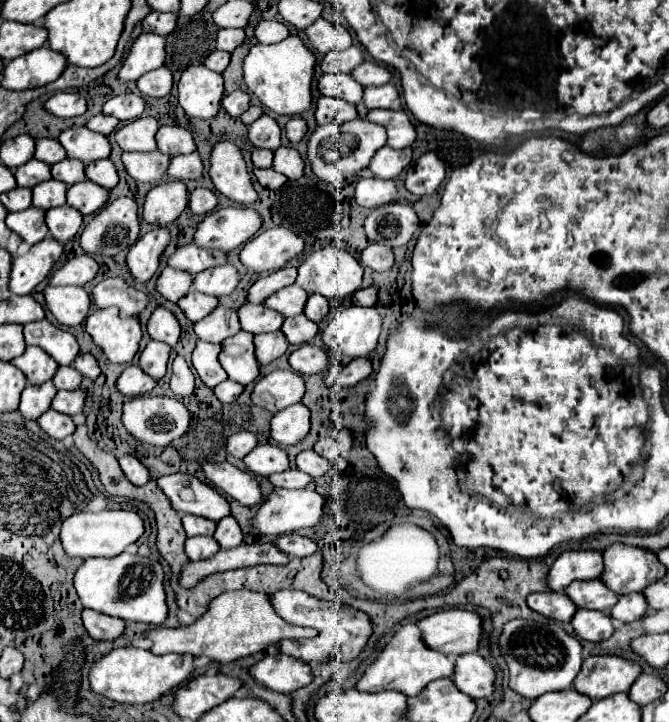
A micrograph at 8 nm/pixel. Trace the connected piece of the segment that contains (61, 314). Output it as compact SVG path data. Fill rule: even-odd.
M68 285L68 287L46 287L44 289L46 305L58 319L58 323L74 327L80 325L90 311L90 295L84 287Z

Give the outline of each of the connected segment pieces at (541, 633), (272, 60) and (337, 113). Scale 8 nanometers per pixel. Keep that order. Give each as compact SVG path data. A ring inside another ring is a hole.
M528 619L506 623L500 635L500 647L510 669L510 687L528 699L536 699L548 691L570 689L584 661L582 645L576 637L570 637L558 625Z
M296 35L274 43L254 45L244 59L244 77L250 93L254 93L270 111L278 115L300 115L312 107L312 79L314 79L316 55Z
M320 97L316 105L316 121L318 125L326 123L346 123L358 117L358 111L354 105L336 99L336 97Z

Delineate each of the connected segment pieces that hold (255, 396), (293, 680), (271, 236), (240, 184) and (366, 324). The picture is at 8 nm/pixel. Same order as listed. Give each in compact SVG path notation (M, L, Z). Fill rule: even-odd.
M276 369L264 375L252 393L252 401L270 413L276 413L304 397L304 379L296 371Z
M290 655L264 657L250 669L252 677L278 693L294 693L312 683L312 667L302 659L294 659Z
M274 227L250 239L240 251L240 261L246 269L254 273L276 271L284 267L290 259L300 255L302 249L302 237L286 227Z
M220 141L214 145L210 155L210 177L214 187L230 201L252 205L258 199L246 161L240 149L230 141Z
M350 305L332 319L326 331L334 335L338 343L338 349L330 349L338 357L366 357L378 345L378 337L382 333L382 315L376 307Z

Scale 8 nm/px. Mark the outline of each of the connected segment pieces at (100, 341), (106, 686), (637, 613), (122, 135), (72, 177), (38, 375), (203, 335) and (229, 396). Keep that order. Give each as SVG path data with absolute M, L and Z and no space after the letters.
M116 307L90 313L86 319L86 331L112 363L130 363L138 353L142 339L140 319L136 315L120 317Z
M122 647L122 649L112 649L108 655L98 659L96 667L90 671L90 685L96 693L128 703L128 705L138 705L138 703L152 703L160 699L164 693L170 689L184 685L188 677L194 673L194 661L196 657L192 655L154 655L150 649L138 649L138 647Z
M622 595L618 599L618 603L610 609L610 615L614 619L620 619L624 623L632 623L642 619L642 615L646 615L648 611L648 603L644 599L644 595Z
M140 117L118 129L116 141L124 151L156 151L158 121L154 117Z
M64 159L56 165L52 165L52 177L60 179L68 185L74 185L74 183L86 179L86 165L80 159Z
M34 345L26 347L26 351L20 357L12 359L12 363L26 375L30 385L40 385L40 383L52 379L54 371L58 367L58 363L46 351L42 351L40 347L34 347Z
M216 307L216 311L212 311L208 317L204 317L202 321L198 321L194 325L196 335L202 341L210 341L210 343L222 343L224 339L236 335L240 331L240 319L238 319L238 311L228 309L228 307Z
M222 381L220 385L216 385L214 393L216 397L222 401L222 403L232 403L238 399L238 395L244 391L244 387L240 383L234 383L234 381Z

